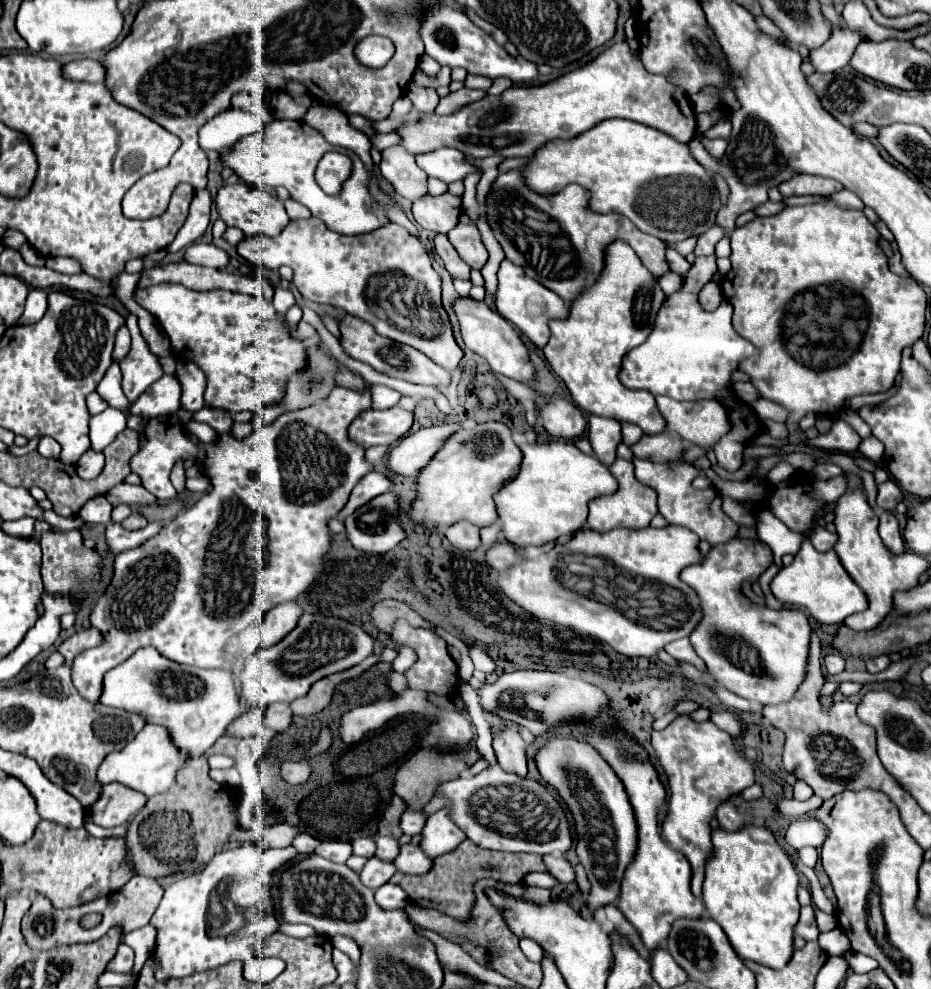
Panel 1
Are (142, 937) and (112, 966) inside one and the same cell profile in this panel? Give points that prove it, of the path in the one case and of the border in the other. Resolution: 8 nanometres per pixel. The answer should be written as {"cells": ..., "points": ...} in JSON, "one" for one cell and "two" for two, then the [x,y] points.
{"cells":"two","points":[[122,942],[123,944],[127,944],[127,946],[130,946],[135,951],[134,971],[137,974]]}

